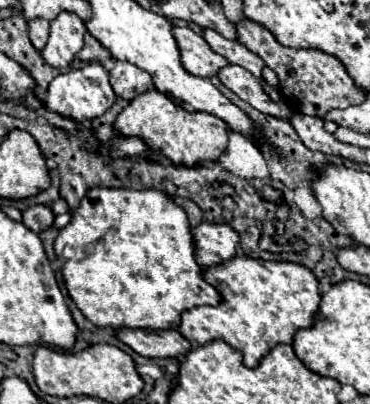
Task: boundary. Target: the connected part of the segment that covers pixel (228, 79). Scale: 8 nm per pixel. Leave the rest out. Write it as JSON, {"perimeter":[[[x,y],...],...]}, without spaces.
{"perimeter":[[[229,64],[217,76],[229,90],[233,90],[241,100],[249,102],[259,112],[271,114],[271,116],[277,116],[277,118],[283,118],[283,120],[291,118],[291,110],[287,108],[287,104],[285,102],[273,102],[265,94],[261,80],[257,76],[253,76],[249,70],[245,70],[243,66]]]}

